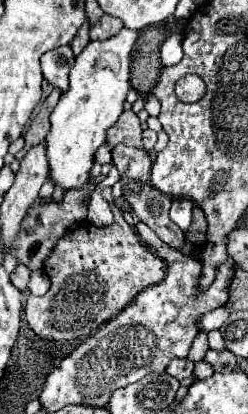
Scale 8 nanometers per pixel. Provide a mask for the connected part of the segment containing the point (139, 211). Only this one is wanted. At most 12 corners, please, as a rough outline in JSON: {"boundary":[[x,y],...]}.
{"boundary":[[113,148],[123,198],[165,244],[185,234],[169,218],[171,198],[151,186],[151,158]]}

